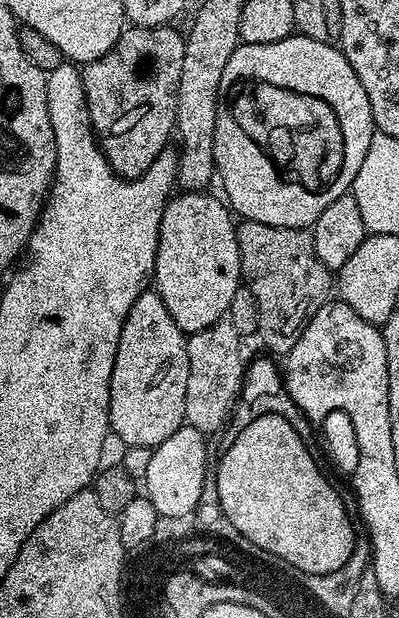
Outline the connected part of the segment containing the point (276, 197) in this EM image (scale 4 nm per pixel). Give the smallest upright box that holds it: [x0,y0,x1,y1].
[215,35,376,229]

